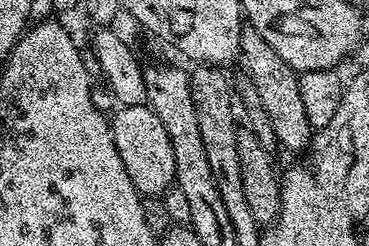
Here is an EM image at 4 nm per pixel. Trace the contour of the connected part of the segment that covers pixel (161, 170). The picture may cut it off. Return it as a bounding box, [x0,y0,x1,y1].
[111,106,175,196]

